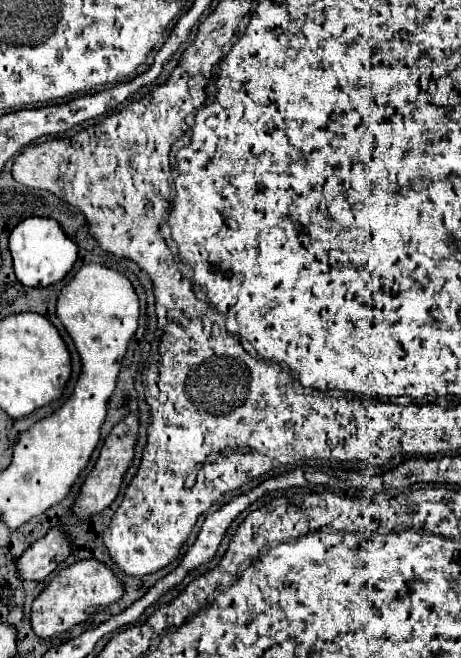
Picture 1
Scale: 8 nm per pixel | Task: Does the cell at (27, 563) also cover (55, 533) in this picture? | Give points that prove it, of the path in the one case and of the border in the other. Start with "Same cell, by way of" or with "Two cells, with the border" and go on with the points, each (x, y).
Same cell, by way of (36, 561)

